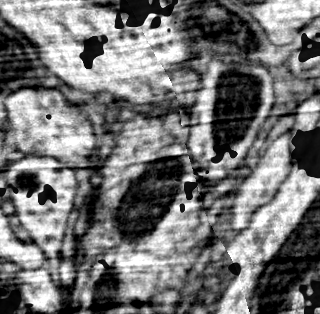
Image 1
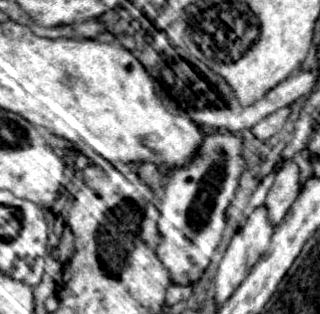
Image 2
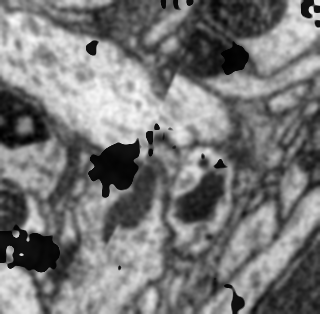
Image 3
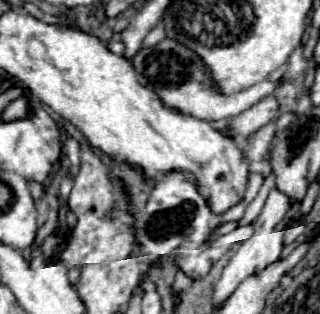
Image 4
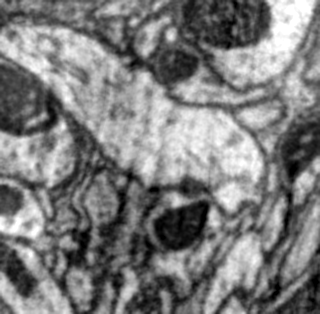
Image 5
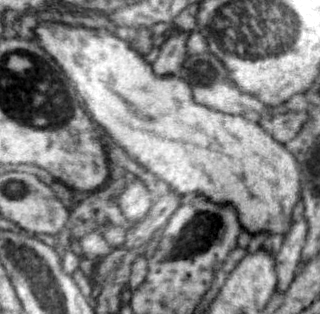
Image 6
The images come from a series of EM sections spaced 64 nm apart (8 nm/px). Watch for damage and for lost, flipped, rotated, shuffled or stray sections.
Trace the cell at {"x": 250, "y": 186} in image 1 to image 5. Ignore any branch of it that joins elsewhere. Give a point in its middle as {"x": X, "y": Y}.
{"x": 240, "y": 269}

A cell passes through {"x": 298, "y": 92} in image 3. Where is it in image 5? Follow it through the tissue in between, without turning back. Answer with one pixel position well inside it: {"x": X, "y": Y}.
{"x": 258, "y": 117}

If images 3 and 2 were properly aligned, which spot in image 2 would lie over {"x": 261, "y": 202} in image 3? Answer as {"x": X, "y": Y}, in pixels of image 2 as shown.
{"x": 247, "y": 229}

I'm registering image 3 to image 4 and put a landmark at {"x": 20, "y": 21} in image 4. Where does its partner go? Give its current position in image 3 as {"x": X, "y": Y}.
{"x": 29, "y": 25}

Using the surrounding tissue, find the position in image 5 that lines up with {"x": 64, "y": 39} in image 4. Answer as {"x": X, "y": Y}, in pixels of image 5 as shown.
{"x": 77, "y": 35}

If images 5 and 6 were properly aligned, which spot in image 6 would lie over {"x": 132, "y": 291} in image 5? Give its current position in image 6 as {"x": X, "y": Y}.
{"x": 143, "y": 287}

